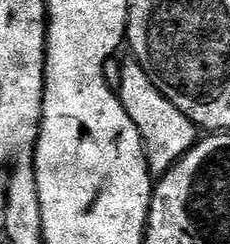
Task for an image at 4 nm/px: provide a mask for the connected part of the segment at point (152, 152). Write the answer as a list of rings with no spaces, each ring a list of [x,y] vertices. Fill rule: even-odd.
[[[128,57],[125,63],[121,64],[118,94],[121,105],[136,124],[137,130],[140,131],[151,178],[162,177],[193,145],[197,144],[197,126],[193,125],[174,104],[169,103],[168,99],[164,99],[156,91],[147,73],[132,57]]]

